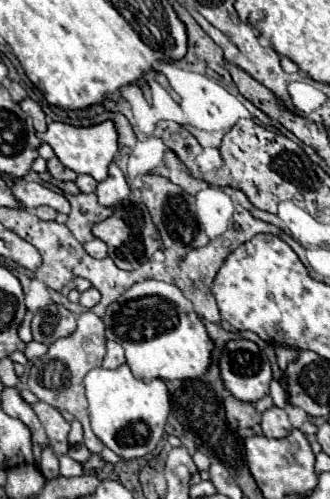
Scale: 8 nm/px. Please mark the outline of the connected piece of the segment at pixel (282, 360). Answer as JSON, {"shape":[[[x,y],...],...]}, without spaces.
{"shape":[[[278,345],[276,347],[276,359],[278,359],[278,365],[280,369],[284,369],[294,357],[298,357],[298,349],[292,349],[292,347],[282,347]]]}

